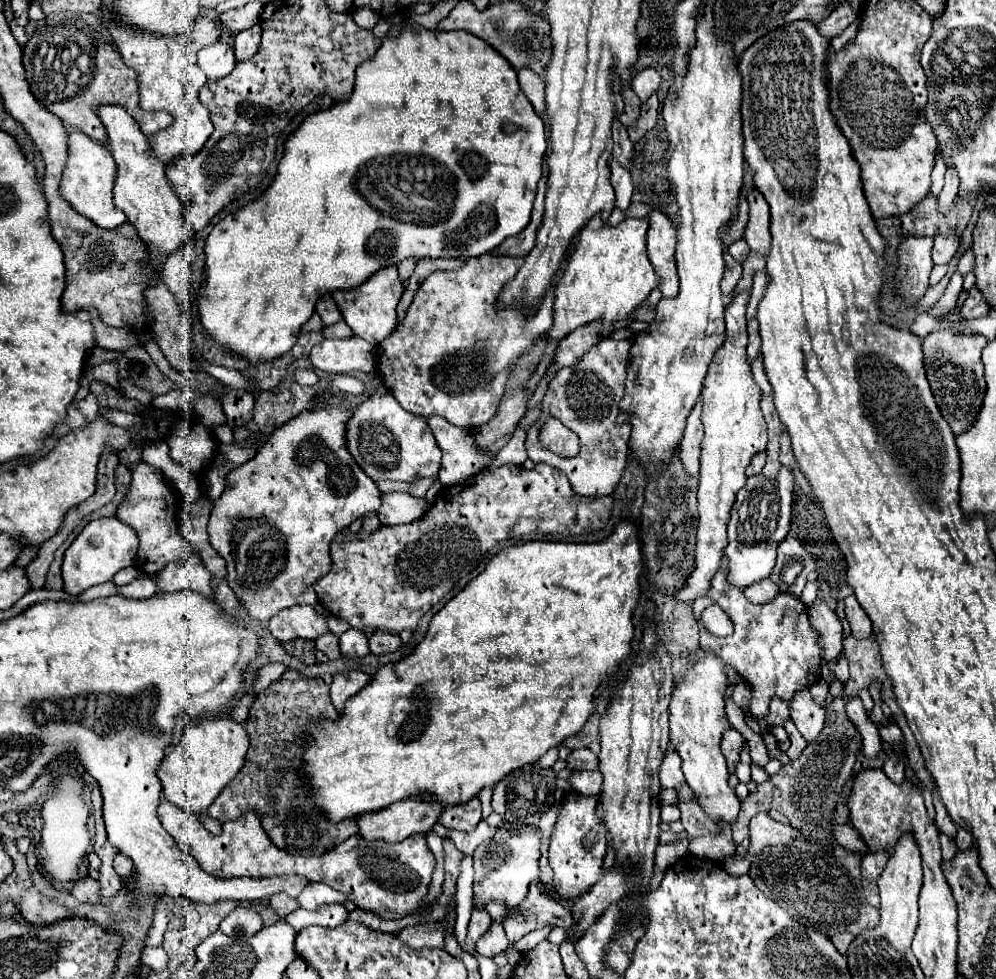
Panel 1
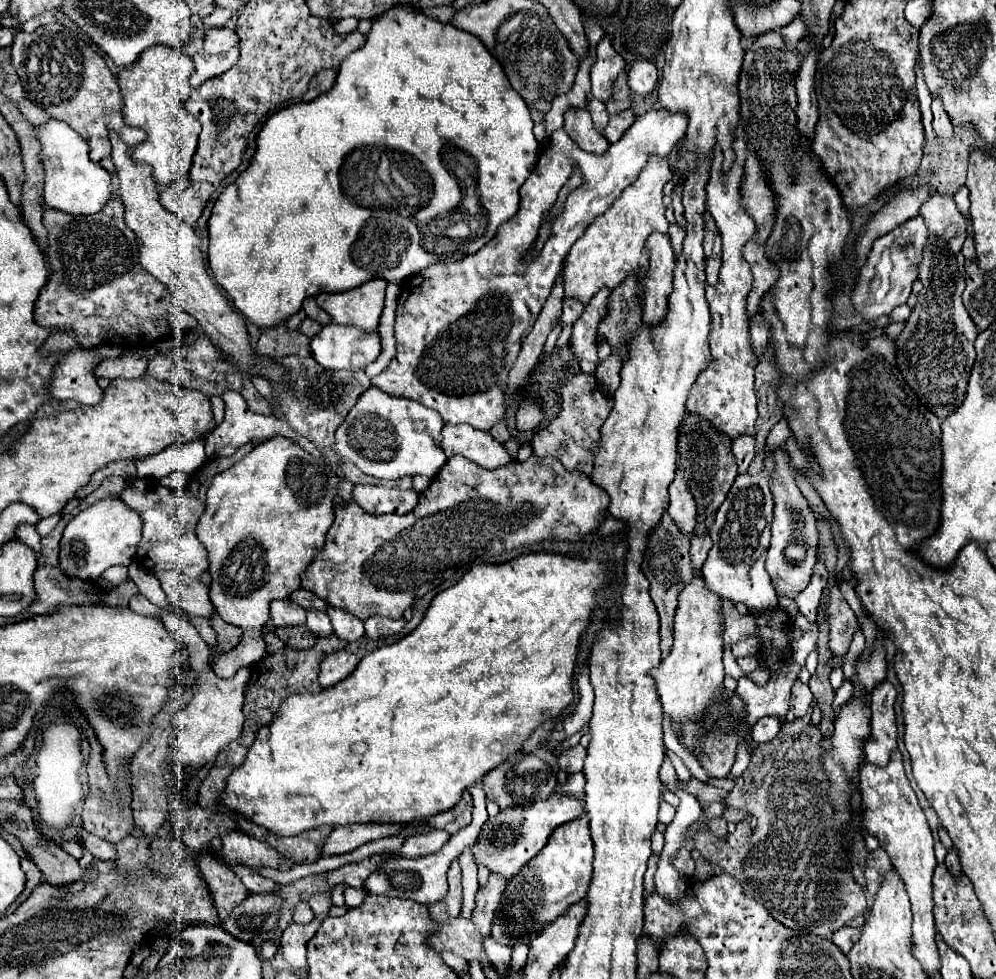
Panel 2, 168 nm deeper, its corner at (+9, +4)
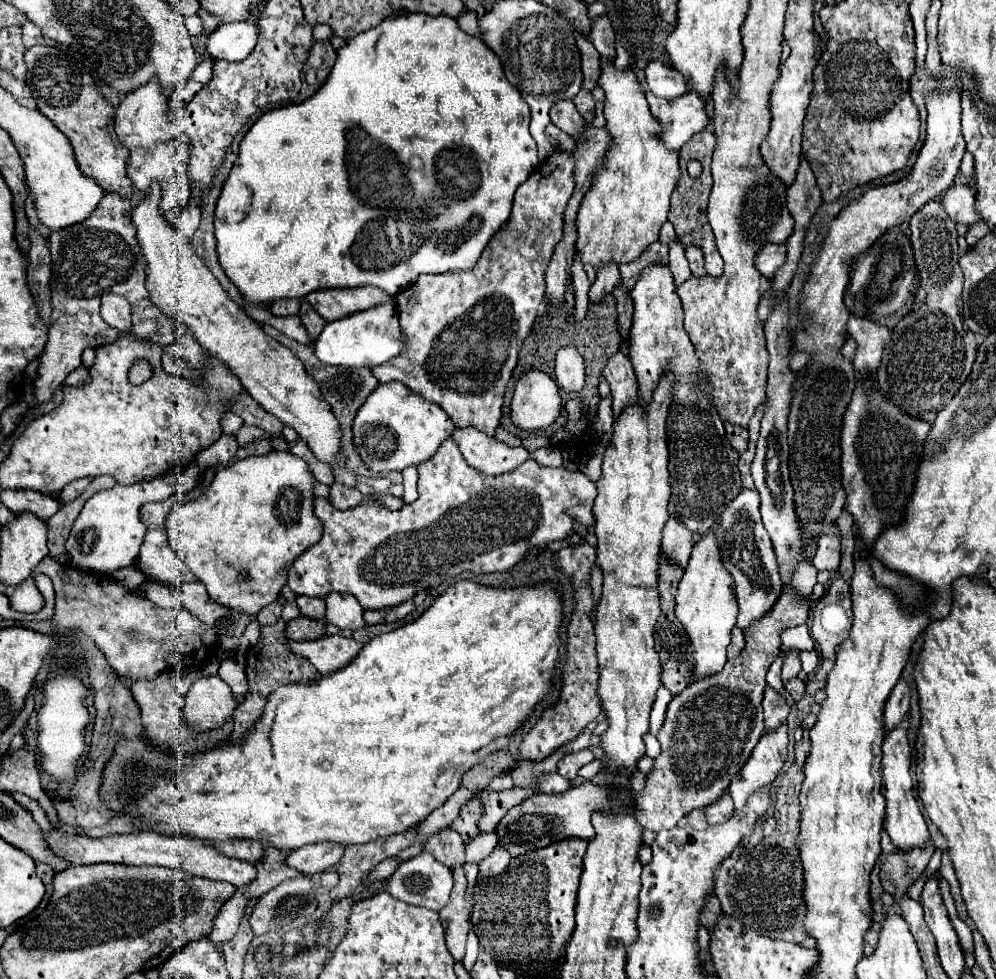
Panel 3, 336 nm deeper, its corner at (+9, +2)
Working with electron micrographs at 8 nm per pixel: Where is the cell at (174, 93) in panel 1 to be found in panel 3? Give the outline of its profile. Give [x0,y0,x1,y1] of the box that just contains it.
[114,79,190,213]

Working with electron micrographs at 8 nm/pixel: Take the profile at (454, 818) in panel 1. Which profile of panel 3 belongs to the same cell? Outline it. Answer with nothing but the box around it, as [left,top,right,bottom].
[452,799,482,843]

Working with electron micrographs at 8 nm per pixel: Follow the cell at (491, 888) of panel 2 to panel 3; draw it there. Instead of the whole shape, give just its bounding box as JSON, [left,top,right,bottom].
[480,845,510,877]

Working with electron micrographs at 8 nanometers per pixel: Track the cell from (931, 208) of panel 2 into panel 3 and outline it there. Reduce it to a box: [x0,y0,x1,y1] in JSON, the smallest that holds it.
[942,185,980,225]

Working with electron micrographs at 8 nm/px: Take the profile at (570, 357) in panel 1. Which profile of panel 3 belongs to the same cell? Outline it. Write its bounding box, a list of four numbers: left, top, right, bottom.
[590,265,620,303]

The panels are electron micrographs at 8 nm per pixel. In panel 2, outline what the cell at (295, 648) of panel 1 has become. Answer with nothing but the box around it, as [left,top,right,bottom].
[276,625,316,649]

